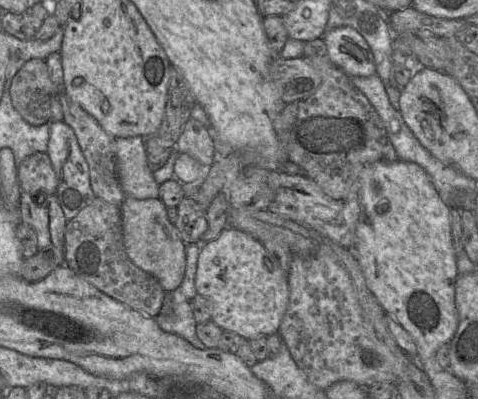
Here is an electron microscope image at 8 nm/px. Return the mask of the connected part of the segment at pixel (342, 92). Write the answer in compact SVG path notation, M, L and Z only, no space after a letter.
M322 38L305 42L303 56L321 75L316 91L298 103L297 112L285 134L284 149L287 161L278 170L299 174L314 181L329 197L345 200L357 192L363 171L371 164L383 160L383 149L388 139L379 115L366 96L350 81L349 76L334 65L327 56Z

